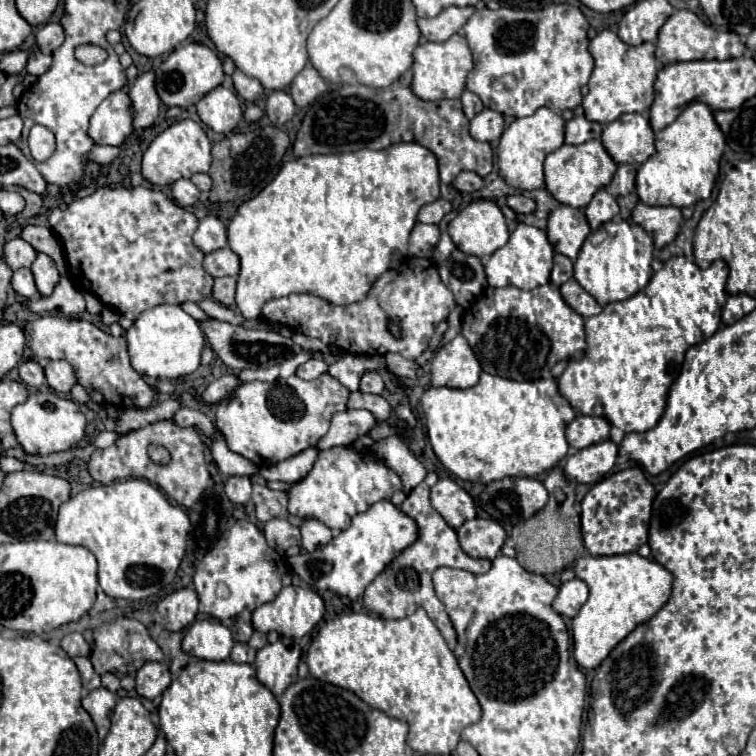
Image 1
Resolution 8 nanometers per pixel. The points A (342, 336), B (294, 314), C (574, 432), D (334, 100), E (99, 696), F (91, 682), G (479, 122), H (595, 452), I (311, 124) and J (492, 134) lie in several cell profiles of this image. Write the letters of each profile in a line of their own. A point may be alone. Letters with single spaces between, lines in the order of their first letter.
A B
C
D I
E
F
G J
H

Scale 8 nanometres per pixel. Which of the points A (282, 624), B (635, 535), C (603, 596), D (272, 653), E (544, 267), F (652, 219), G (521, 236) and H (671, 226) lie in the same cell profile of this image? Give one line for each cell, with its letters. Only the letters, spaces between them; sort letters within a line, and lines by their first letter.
A
B
C
D
E G
F H

